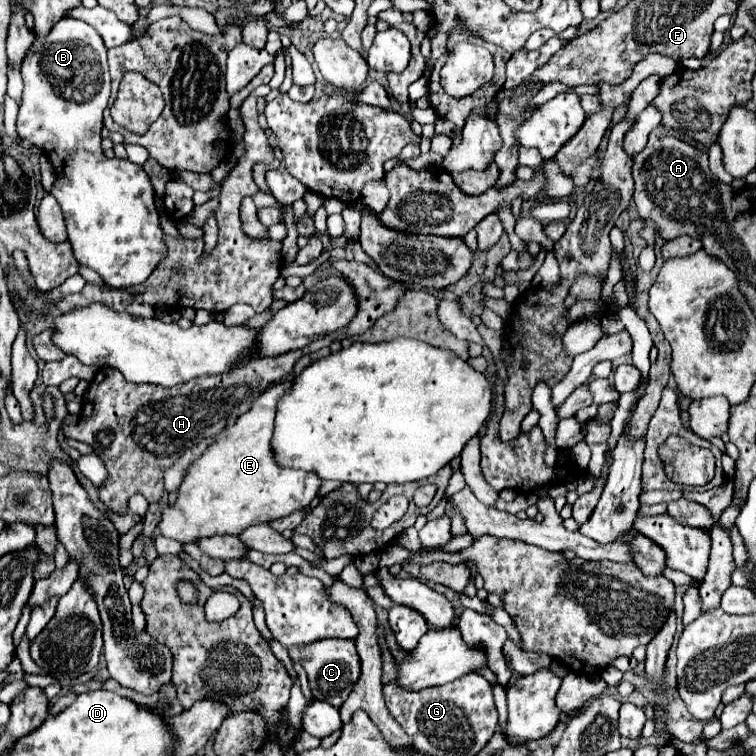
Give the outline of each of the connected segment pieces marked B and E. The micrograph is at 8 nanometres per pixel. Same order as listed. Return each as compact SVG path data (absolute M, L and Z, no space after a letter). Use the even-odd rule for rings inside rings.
M60 19L48 35L36 37L20 69L26 93L22 91L22 105L18 111L18 135L36 143L50 159L56 171L52 195L60 203L66 219L68 241L78 263L94 269L110 287L128 287L144 283L156 265L166 255L164 233L158 225L158 211L154 189L148 175L128 159L106 159L100 147L100 131L104 127L102 113L110 99L110 75L106 63L106 47L100 35L84 21Z
M288 383L264 391L248 413L232 427L226 427L224 435L212 443L196 463L190 463L178 487L176 501L162 507L158 523L160 535L180 543L196 543L202 537L214 535L240 535L246 527L268 523L308 507L322 481L316 473L278 467L270 447L276 403L286 391Z

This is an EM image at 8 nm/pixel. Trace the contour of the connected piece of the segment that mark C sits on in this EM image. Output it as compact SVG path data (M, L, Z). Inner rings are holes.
M322 639L308 647L290 647L288 653L294 663L300 663L304 667L314 699L326 701L334 707L340 707L348 699L352 687L360 677L360 659L356 645L350 639Z

